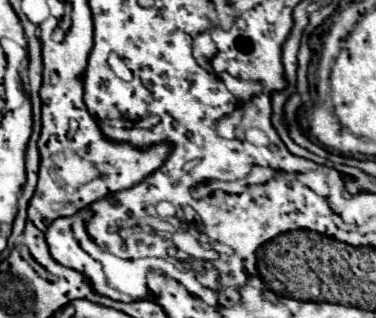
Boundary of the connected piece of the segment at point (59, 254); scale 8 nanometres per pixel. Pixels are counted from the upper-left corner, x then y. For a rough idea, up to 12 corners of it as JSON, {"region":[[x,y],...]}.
{"region":[[74,216],[50,222],[46,244],[50,256],[82,272],[100,296],[124,300],[108,288],[102,266],[74,240]]}

